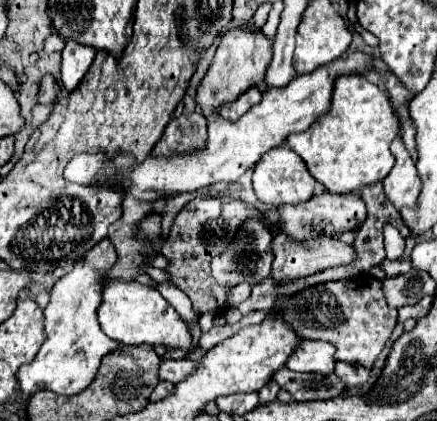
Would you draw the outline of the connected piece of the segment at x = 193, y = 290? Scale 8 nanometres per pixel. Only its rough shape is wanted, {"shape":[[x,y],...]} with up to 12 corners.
{"shape":[[195,198],[159,246],[197,316],[221,314],[233,286],[211,260],[243,222],[271,220],[243,200]]}

